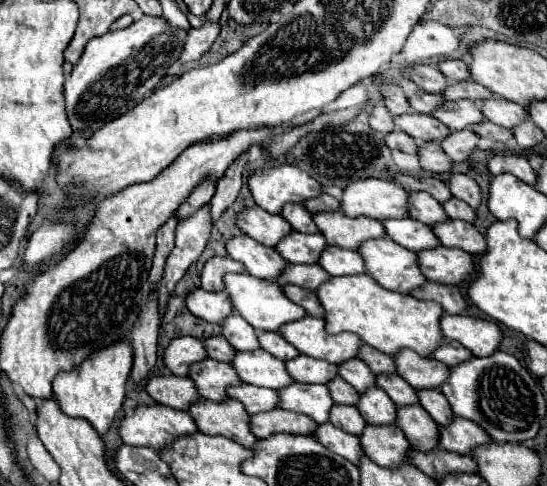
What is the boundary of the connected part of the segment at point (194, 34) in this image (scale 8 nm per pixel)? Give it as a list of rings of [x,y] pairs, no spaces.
[[[207,19],[199,29],[189,29],[189,37],[187,37],[185,49],[181,53],[181,63],[199,61],[203,57],[203,53],[207,53],[211,49],[219,31],[221,31],[219,21],[213,23],[213,21],[207,21]]]

